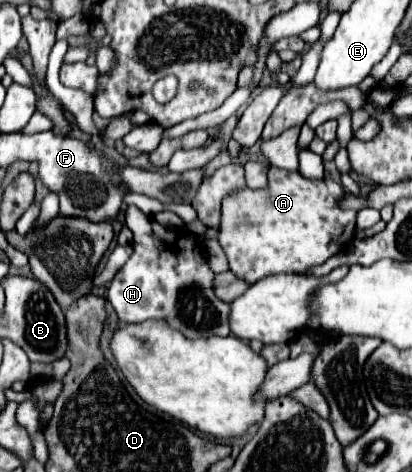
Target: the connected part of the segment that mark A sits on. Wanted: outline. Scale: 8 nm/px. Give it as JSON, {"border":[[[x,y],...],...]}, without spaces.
{"border":[[[271,166],[269,168],[269,184],[267,188],[241,188],[227,194],[221,202],[221,222],[219,222],[219,244],[229,260],[229,270],[247,284],[255,284],[257,280],[269,274],[293,274],[305,272],[315,264],[323,264],[331,256],[335,256],[343,246],[343,234],[347,230],[355,230],[357,210],[343,208],[343,200],[347,190],[329,180],[309,180],[299,172],[289,172]]]}

